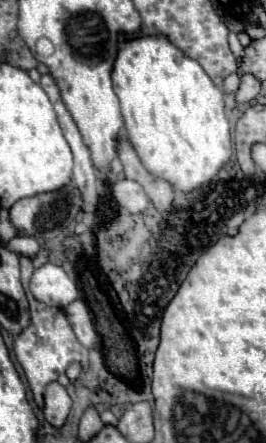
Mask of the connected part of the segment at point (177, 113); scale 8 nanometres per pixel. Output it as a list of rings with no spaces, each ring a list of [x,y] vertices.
[[[121,33],[117,41],[117,57],[111,69],[111,81],[121,103],[127,139],[135,147],[141,163],[145,169],[149,169],[149,173],[169,181],[179,191],[189,191],[209,183],[229,161],[231,135],[229,121],[223,111],[223,91],[209,79],[209,75],[195,59],[185,57],[185,53],[165,35],[125,37]]]

